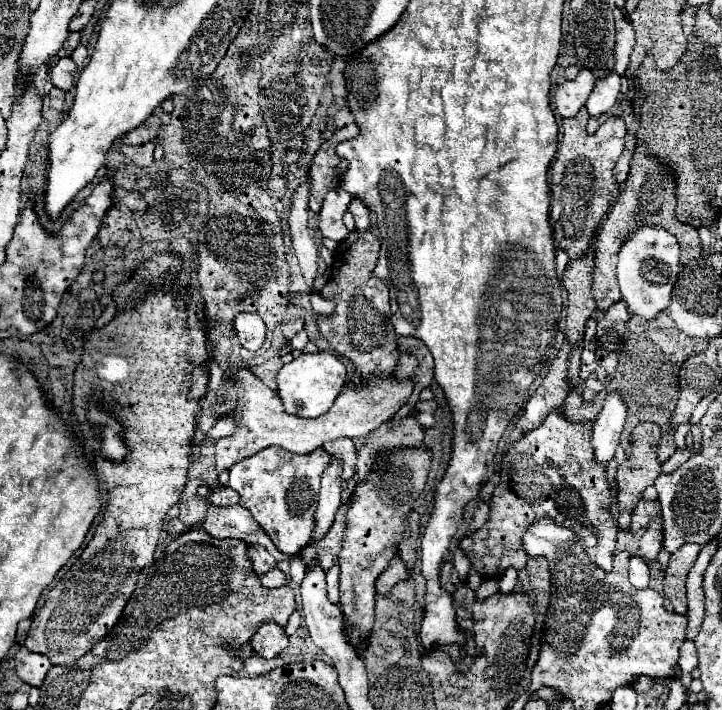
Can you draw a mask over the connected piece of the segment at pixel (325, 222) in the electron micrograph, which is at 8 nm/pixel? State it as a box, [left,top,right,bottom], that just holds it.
[318,188,352,242]

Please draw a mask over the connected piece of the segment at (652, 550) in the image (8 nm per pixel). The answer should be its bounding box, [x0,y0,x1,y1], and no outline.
[640,514,662,562]

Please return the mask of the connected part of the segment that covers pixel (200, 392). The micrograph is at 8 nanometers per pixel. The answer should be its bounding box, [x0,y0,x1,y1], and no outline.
[192,368,208,400]

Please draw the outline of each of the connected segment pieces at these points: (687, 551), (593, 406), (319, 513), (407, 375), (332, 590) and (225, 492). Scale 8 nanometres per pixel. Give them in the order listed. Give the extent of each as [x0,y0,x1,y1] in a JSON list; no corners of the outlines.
[[664,544,700,614],[562,388,604,422],[314,458,342,542],[216,352,418,474],[326,566,340,604],[212,486,238,506]]

